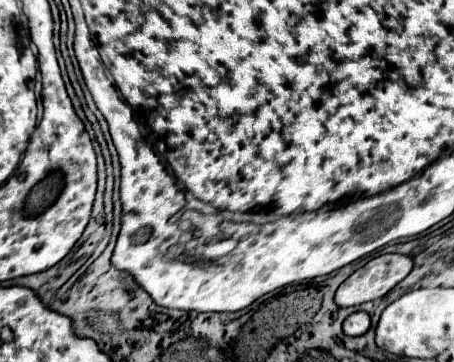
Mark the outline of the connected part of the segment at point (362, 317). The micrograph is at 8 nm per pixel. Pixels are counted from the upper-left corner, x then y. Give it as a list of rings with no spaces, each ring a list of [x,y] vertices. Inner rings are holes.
[[[358,311],[358,313],[352,313],[352,315],[344,321],[344,333],[350,335],[350,337],[360,337],[360,335],[364,335],[368,329],[370,329],[370,317],[368,317],[368,313]]]

